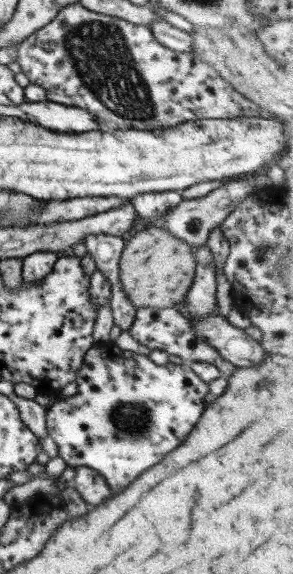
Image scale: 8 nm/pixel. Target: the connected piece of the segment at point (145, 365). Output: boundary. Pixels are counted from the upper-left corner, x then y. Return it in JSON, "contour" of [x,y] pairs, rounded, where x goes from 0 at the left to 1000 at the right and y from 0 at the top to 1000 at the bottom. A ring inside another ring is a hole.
{"contour":[[[386,596],[317,603],[287,617],[259,666],[263,683],[249,690],[191,699],[160,714],[164,758],[191,770],[198,791],[229,812],[307,814],[362,834],[389,861],[416,857],[495,819],[625,774],[689,728],[703,713],[696,690],[713,683],[713,667],[689,664],[645,632],[611,636],[573,629],[563,636],[539,636],[509,618],[410,608]]]}

